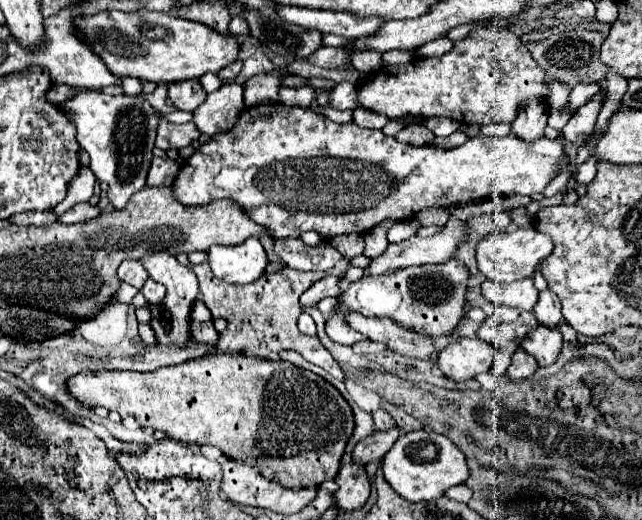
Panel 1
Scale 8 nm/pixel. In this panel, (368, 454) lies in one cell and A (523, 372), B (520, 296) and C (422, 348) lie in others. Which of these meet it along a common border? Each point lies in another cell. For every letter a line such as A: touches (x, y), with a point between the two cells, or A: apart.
A: apart
B: apart
C: apart

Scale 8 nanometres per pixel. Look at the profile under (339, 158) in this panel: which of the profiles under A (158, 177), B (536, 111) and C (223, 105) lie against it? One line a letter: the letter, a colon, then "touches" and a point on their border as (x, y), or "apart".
A: touches (176, 176)
B: touches (526, 141)
C: touches (232, 128)

